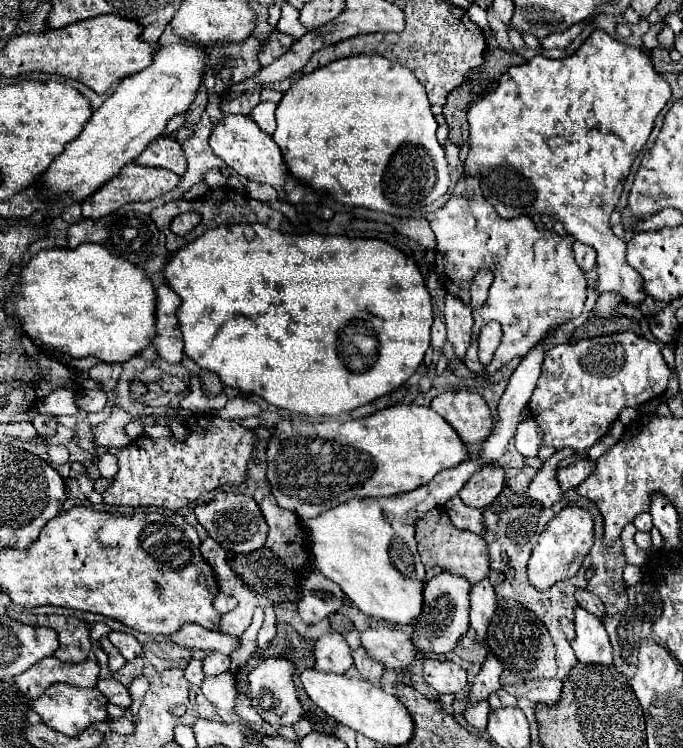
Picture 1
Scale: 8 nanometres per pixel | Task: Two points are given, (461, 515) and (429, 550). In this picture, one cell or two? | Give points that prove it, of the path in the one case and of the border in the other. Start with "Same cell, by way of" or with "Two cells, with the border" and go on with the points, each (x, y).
Two cells, with the border (446, 507), (448, 514), (450, 515), (452, 524), (454, 524), (456, 528), (462, 529), (463, 531), (473, 532), (474, 534), (483, 535)

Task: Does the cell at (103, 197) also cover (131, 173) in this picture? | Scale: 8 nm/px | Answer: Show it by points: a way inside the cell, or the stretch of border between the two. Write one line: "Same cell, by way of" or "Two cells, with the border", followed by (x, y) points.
Same cell, by way of (117, 184)

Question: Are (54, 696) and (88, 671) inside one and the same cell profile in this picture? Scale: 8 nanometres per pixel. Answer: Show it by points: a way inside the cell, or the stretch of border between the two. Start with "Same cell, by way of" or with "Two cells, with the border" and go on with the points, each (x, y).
Two cells, with the border (30, 701), (36, 701), (54, 684), (67, 684), (68, 686), (81, 689), (96, 687)

